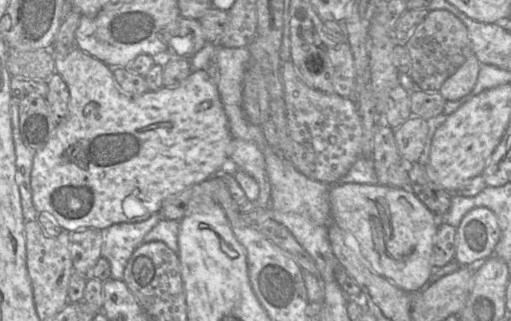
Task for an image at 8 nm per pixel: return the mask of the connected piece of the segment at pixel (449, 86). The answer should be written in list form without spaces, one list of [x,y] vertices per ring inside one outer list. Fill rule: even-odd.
[[[472,53],[465,62],[442,84],[439,94],[446,101],[456,101],[468,95],[476,84],[480,62]]]

